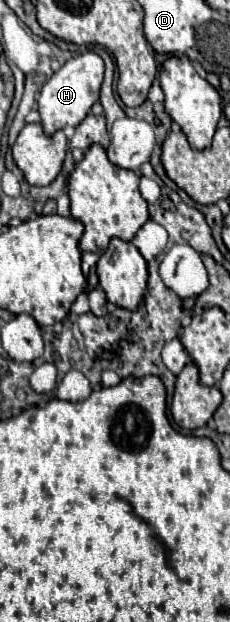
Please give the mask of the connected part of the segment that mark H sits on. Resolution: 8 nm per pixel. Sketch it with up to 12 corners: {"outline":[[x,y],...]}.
{"outline":[[68,60],[42,86],[46,134],[78,126],[100,98],[104,60]]}

